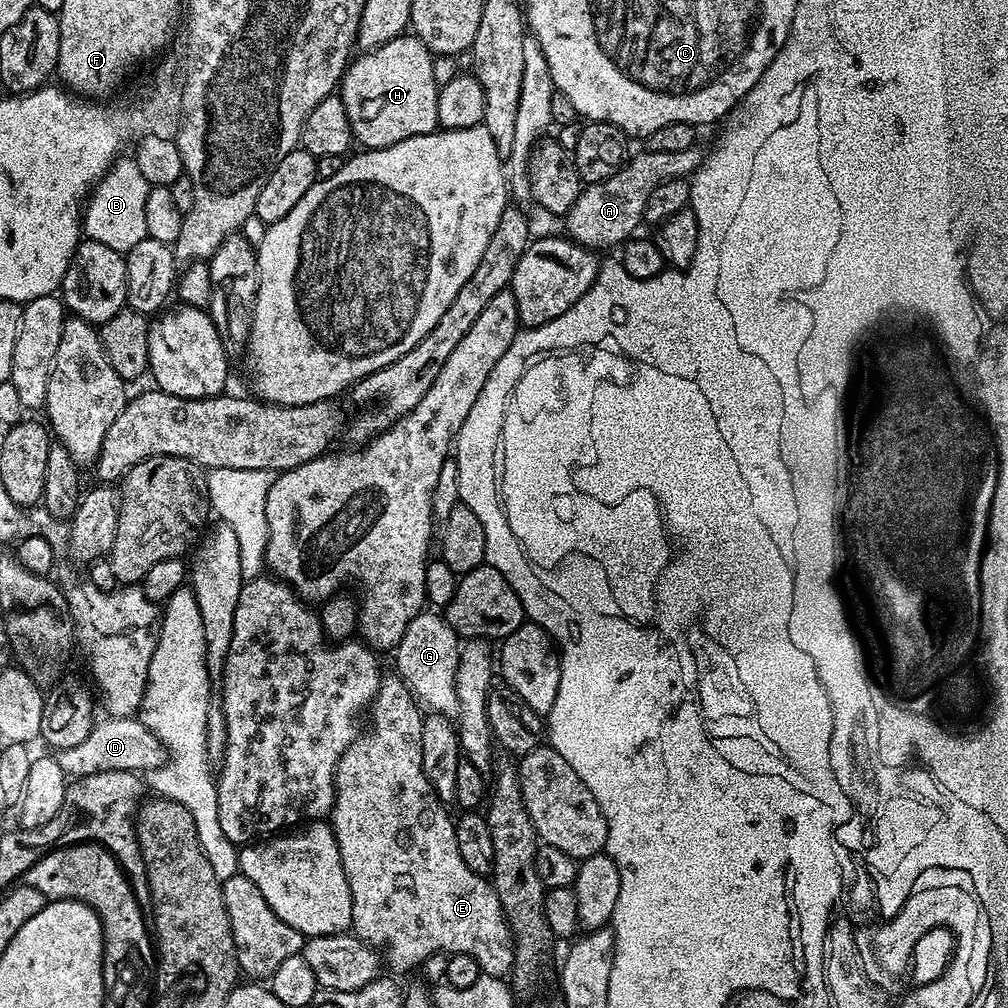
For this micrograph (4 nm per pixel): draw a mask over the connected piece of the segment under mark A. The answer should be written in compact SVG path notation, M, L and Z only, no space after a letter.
M696 146L690 150L678 150L675 154L658 154L643 150L637 152L636 157L633 155L610 178L581 187L576 205L568 211L566 232L583 248L615 249L623 245L624 241L635 233L632 231L638 226L641 227L646 210L646 198L654 194L654 186L658 186L664 180L691 177L702 163L702 152L699 152L699 147Z

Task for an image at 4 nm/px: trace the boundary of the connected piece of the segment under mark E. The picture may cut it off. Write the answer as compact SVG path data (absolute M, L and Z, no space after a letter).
M399 678L381 679L380 689L376 692L376 696L372 699L370 705L370 717L372 716L372 729L365 731L363 734L357 736L356 740L350 745L350 747L344 751L342 758L338 762L336 767L336 797L332 803L332 810L330 813L330 823L332 826L332 833L334 838L338 842L338 854L342 858L342 866L344 867L344 873L346 874L346 882L350 886L350 898L352 899L352 926L351 931L358 937L359 940L364 940L367 944L372 945L373 948L379 950L382 953L383 959L396 972L408 972L411 970L419 969L419 966L423 960L430 958L430 954L435 952L447 952L449 954L454 952L461 952L462 954L470 954L470 958L474 958L478 962L481 973L485 976L498 976L501 978L507 977L512 970L512 963L514 962L514 946L512 945L512 932L508 929L508 923L504 917L504 911L502 906L498 902L498 894L492 888L491 879L487 876L479 876L474 874L474 870L470 870L470 866L466 866L466 862L462 862L462 853L458 851L458 838L456 837L456 825L453 817L448 817L445 801L439 800L436 796L436 791L430 786L430 782L426 778L426 774L422 770L422 726L424 725L424 716L422 715L422 709L419 704L416 703L415 698L412 696L412 692L404 685L403 680Z

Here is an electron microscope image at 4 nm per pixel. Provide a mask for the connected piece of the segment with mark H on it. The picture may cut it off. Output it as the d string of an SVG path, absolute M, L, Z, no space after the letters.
M405 34L382 46L365 51L353 59L344 69L344 79L338 85L342 106L346 106L346 118L350 118L352 134L357 145L369 148L394 146L406 138L430 134L438 128L438 85L432 69L433 53L429 52L414 34Z

